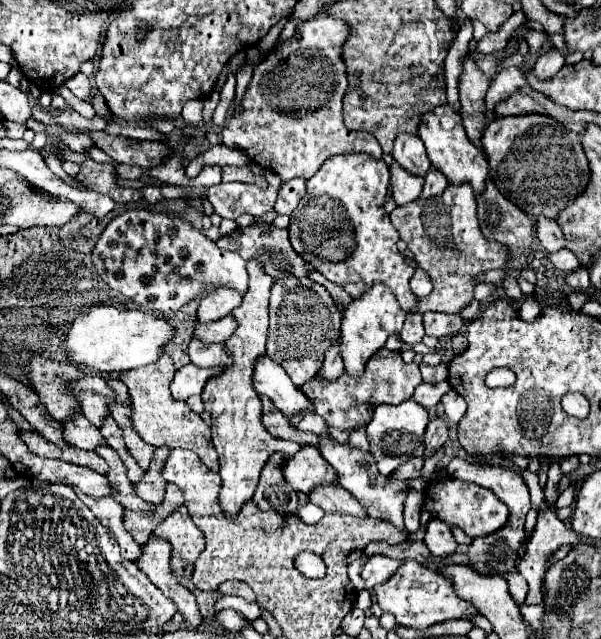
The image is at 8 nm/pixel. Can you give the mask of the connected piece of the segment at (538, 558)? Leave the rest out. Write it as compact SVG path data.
M544 511L538 515L532 537L524 543L524 557L520 559L518 573L528 581L529 591L525 600L527 605L543 601L542 577L548 569L550 557L560 549L560 545L576 545L576 533L566 527L554 511Z

